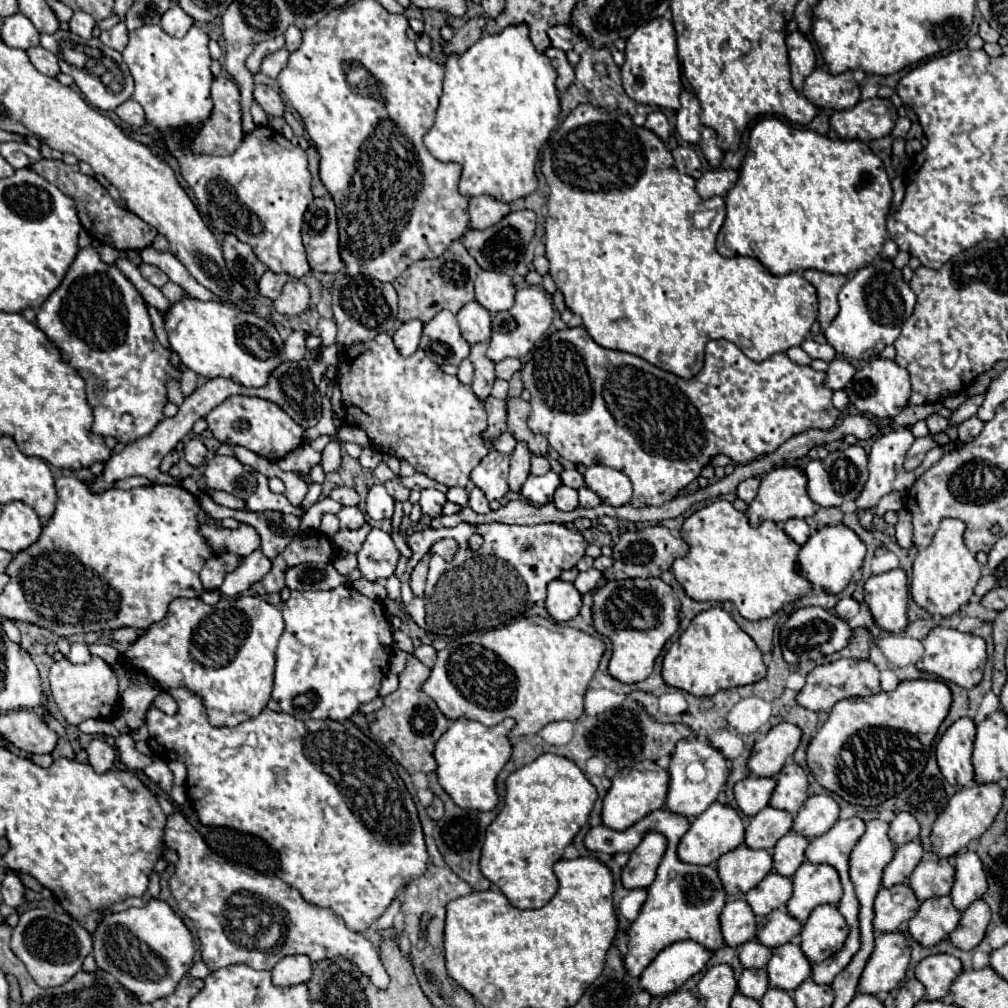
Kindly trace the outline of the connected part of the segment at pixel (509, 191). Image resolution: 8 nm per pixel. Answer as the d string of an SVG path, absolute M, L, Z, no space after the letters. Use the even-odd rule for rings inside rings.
M527 26L485 34L463 54L447 58L437 118L423 142L437 160L461 164L461 194L491 194L501 202L513 202L535 192L539 152L561 114L555 78L551 60L535 50Z

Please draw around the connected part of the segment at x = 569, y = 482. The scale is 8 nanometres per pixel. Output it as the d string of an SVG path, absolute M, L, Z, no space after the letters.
M565 468L561 474L561 482L565 486L571 486L575 490L579 490L581 486L585 486L585 480L583 480L583 474L577 470L577 468Z

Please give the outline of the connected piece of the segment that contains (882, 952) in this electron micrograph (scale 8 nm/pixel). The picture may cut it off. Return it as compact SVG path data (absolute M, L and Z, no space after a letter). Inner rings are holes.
M903 932L877 934L875 950L861 974L859 990L867 994L889 992L905 978L911 960L911 948Z

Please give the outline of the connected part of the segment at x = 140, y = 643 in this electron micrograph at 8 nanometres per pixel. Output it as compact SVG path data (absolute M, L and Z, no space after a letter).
M259 596L221 598L215 606L207 606L201 598L177 598L171 602L167 616L151 626L143 638L133 642L123 654L129 658L129 666L153 676L161 688L191 688L197 696L203 698L209 722L213 726L239 726L241 722L259 716L271 698L275 648L281 634L281 610L273 604L267 604Z

